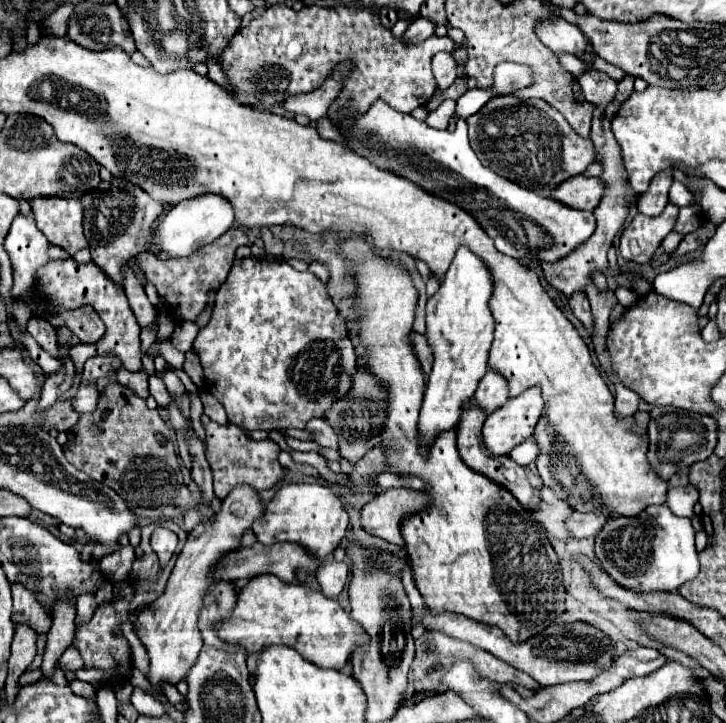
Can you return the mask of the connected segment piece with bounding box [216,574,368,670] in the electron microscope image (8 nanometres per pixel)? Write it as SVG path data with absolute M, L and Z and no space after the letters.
M256 576L238 594L232 614L216 624L218 636L224 642L236 642L246 652L260 654L264 646L282 644L298 650L308 662L320 668L342 670L350 654L368 642L368 634L342 610L342 606L326 598L306 584L286 584L276 576Z

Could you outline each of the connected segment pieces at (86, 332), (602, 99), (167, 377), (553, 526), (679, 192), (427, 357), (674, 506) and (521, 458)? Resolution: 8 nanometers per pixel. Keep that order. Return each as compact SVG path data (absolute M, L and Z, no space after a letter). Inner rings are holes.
M92 306L68 310L64 314L64 326L68 326L80 338L80 342L98 342L104 334L102 318Z
M586 68L586 72L582 76L576 78L580 82L582 94L584 98L600 108L606 108L616 94L616 82L606 74L606 72L598 72L594 68Z
M164 370L160 376L164 378L166 388L168 388L168 392L170 392L172 398L174 398L174 394L184 394L184 392L186 392L186 390L184 390L184 384L180 382L180 378L178 378L172 370Z
M546 486L540 488L540 506L536 510L530 512L536 522L540 522L554 538L570 538L564 522L566 518L572 514L572 508L554 496L552 490L548 490Z
M674 182L670 188L670 202L676 206L688 206L690 204L690 192L680 182Z
M412 334L412 350L414 350L416 358L418 358L420 364L422 364L424 376L428 376L430 370L432 370L432 350L430 350L430 346L428 346L428 342L426 342L426 336L422 336L422 334Z
M686 484L686 486L680 486L680 488L670 488L668 490L668 500L666 500L666 506L676 514L676 516L686 516L686 518L694 518L694 504L698 500L698 492L694 486Z
M530 436L530 438L524 440L522 444L518 444L516 450L510 452L510 458L512 458L514 462L518 462L520 466L528 466L528 464L532 464L532 462L536 460L538 450L540 450L540 448L538 448L534 436Z

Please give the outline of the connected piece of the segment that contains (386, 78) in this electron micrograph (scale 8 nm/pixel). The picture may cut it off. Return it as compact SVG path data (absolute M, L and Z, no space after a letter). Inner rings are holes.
M274 4L268 6L262 16L240 28L224 50L222 64L234 86L234 96L252 108L268 110L280 106L290 94L320 88L324 78L328 78L340 62L352 62L352 74L348 74L344 90L340 90L334 100L334 122L340 126L340 110L366 114L368 106L376 100L384 100L398 112L412 112L418 106L426 106L438 90L430 60L436 52L452 52L454 48L452 38L440 38L436 34L418 44L404 42L404 38L396 38L382 26L376 10L364 10L356 4L332 8L310 4L300 12Z

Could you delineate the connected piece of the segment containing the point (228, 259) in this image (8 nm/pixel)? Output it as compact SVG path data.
M236 226L228 230L226 234L222 234L220 238L216 238L212 244L202 246L200 250L196 250L196 254L190 254L188 258L162 260L156 254L138 254L136 262L142 274L146 276L146 280L154 284L158 296L164 298L164 302L168 304L172 320L174 322L186 322L186 320L196 322L200 312L208 306L208 292L218 290L224 284L230 272L230 266L234 262L236 250L246 244L248 244L246 230Z

